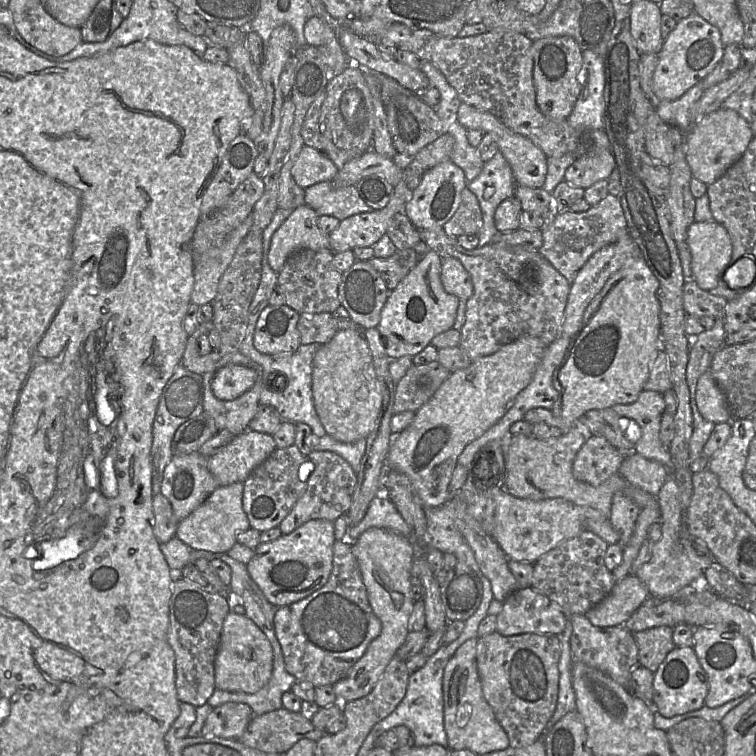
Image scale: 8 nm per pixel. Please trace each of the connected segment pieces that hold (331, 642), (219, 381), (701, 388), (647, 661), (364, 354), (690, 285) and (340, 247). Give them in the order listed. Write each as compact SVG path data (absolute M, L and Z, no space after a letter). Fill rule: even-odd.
M346 537L336 540L333 545L332 571L327 582L309 596L279 607L274 616L274 628L287 672L298 682L311 683L315 688L333 686L343 679L365 653L369 643L380 634L382 625L369 604L358 562Z
M228 364L215 373L212 391L220 400L234 400L251 389L256 379L257 373L254 369L240 364Z
M710 370L704 372L698 380L696 403L701 415L714 424L731 423L733 420L726 397Z
M659 626L633 633L638 647L639 665L655 673L667 655L676 647L673 628Z
M338 330L329 342L321 345L313 361L312 390L319 419L335 440L351 443L366 439L374 431L382 411L383 396L363 332Z
M687 280L683 285L683 307L688 316L724 318L727 304L728 300L702 290L694 280Z
M406 174L394 187L389 203L380 210L350 216L329 234L330 249L334 253L353 250L356 247L373 247L384 234L395 214L404 212L413 191L406 184Z

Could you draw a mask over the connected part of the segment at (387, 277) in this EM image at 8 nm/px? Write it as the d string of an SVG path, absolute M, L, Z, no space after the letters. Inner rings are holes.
M408 248L397 250L388 258L373 257L368 262L380 274L387 288L392 291L416 266L419 259L414 248Z

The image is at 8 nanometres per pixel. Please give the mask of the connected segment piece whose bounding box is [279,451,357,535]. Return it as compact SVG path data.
M312 451L307 457L313 462L314 470L307 481L305 492L279 525L284 535L310 520L334 521L346 514L352 504L357 476L351 465L338 454L330 451Z

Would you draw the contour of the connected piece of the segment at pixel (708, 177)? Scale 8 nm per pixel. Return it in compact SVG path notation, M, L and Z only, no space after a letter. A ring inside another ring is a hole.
M719 108L705 116L685 133L684 144L686 161L692 177L706 185L711 185L744 155L754 133L749 124L738 112Z

